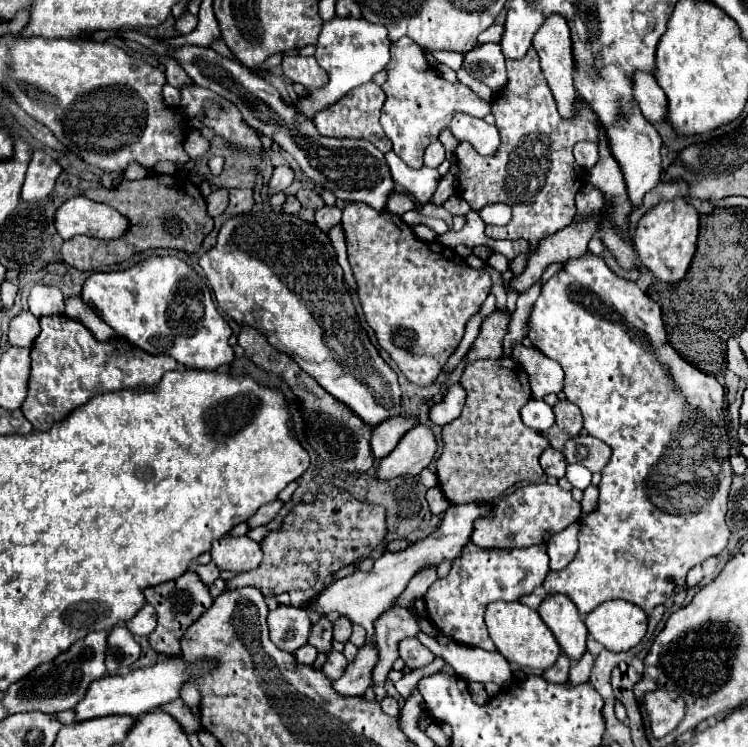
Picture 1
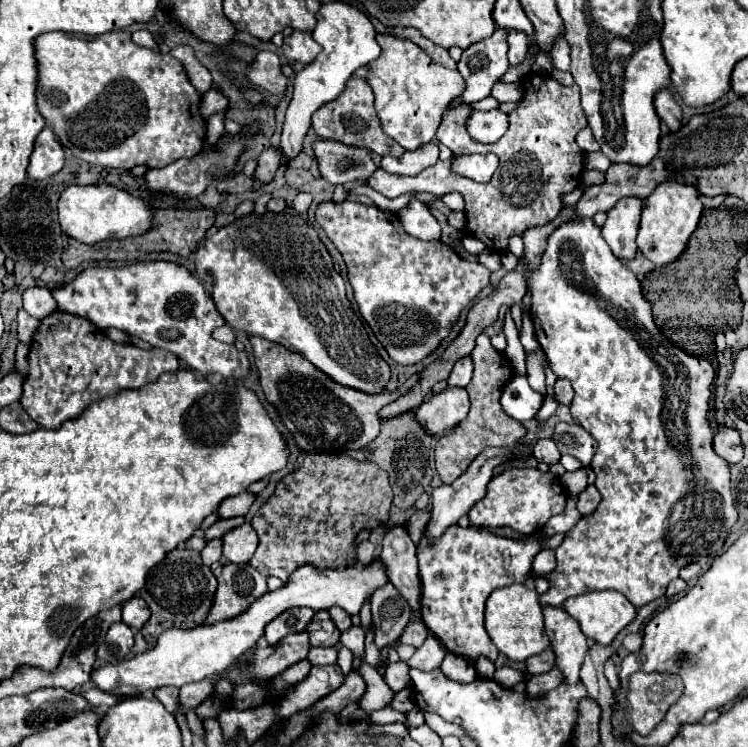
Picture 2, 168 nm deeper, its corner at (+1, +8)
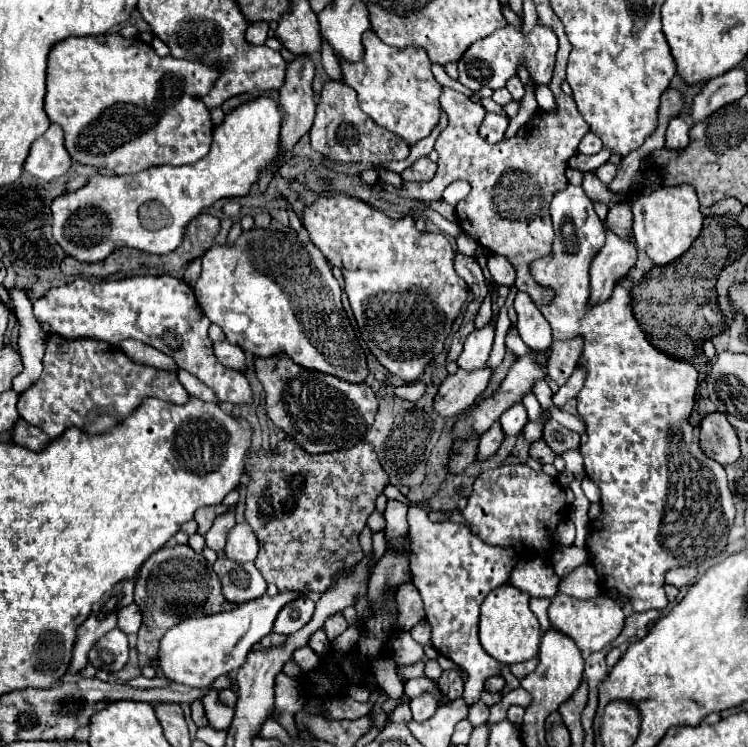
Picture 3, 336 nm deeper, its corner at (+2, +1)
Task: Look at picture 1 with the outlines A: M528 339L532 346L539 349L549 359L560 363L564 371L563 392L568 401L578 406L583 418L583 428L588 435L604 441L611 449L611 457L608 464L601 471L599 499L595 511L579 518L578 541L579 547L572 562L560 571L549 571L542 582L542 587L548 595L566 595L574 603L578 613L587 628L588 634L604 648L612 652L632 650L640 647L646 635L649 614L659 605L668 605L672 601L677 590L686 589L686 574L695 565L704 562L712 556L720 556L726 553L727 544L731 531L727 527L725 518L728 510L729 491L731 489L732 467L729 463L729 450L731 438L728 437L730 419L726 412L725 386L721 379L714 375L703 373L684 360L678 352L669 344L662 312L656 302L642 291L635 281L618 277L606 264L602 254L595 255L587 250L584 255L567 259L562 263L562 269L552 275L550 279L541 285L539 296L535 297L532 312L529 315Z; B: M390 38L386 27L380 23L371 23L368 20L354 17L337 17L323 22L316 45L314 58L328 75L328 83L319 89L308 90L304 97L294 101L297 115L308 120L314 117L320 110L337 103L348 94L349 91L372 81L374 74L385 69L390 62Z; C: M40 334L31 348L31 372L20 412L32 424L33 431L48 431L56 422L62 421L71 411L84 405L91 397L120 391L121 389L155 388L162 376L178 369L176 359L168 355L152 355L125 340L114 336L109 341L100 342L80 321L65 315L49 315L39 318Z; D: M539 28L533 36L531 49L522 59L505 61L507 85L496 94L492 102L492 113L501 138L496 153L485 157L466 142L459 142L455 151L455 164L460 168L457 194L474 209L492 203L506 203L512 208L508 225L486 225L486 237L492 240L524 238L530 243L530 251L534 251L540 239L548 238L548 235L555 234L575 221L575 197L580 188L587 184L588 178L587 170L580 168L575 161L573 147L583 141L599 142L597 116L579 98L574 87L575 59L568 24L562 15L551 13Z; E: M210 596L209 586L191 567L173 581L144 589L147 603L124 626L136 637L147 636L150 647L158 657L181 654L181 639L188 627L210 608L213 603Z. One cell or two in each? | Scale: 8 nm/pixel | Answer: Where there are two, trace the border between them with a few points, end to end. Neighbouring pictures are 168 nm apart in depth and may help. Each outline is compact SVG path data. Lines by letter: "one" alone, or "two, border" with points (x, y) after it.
A: two, border (648, 614), (631, 601), (611, 599), (598, 604), (584, 618)
B: one
C: one
D: two, border (531, 48), (537, 54), (559, 113), (564, 118), (573, 117), (578, 97)
E: two, border (147, 603), (155, 610), (156, 624), (146, 635)

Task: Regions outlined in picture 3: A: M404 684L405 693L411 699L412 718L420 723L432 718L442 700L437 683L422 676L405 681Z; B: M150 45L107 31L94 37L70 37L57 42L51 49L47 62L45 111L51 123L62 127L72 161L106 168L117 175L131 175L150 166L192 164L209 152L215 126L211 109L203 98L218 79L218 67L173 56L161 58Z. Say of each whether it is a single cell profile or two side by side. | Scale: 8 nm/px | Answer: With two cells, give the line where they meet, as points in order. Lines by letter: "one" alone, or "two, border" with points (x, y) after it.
A: two, border (439, 696), (430, 690), (425, 690), (411, 699)
B: one

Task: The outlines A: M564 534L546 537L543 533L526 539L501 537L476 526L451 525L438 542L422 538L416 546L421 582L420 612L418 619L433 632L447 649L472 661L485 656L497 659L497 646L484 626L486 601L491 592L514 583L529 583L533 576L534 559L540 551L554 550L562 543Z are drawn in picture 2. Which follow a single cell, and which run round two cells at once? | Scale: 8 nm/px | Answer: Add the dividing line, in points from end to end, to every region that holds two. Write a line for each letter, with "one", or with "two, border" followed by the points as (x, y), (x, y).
A: one

